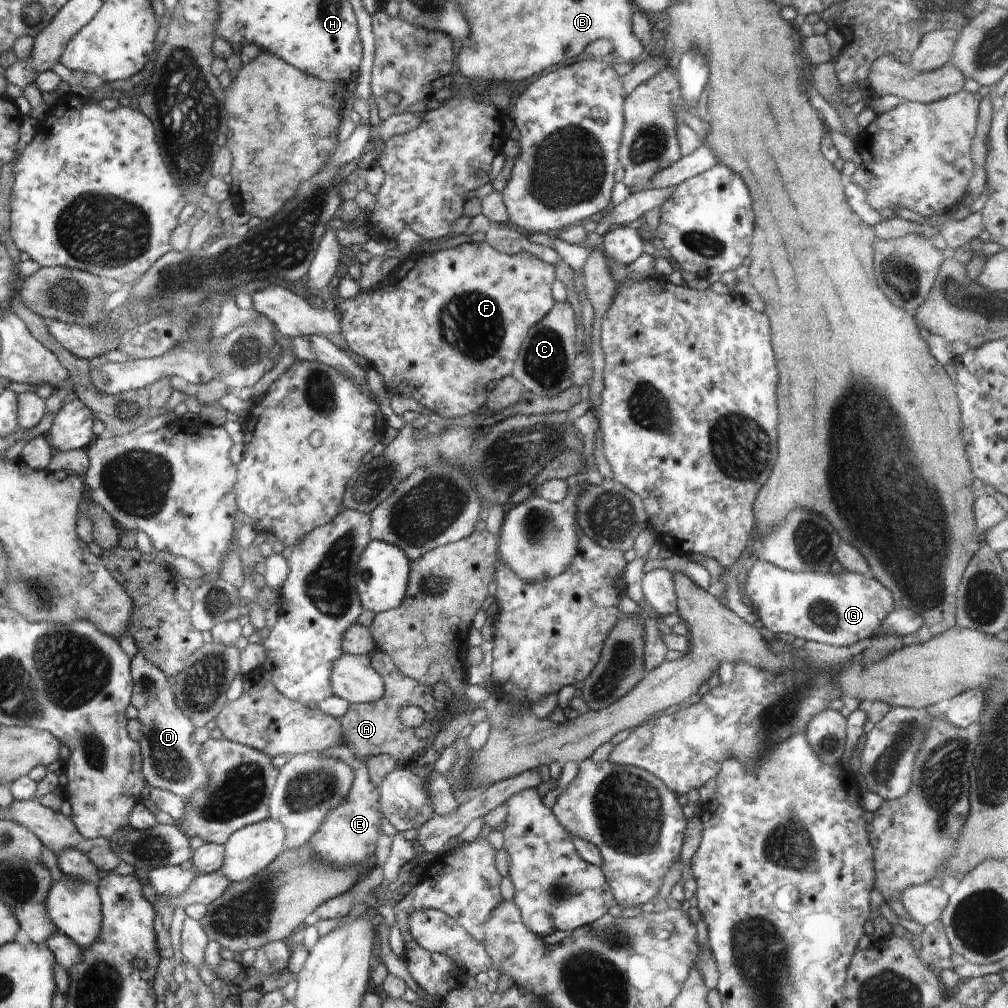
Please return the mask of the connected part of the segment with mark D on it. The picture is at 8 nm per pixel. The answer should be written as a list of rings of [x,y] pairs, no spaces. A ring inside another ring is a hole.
[[[137,651],[133,658],[134,694],[133,703],[138,710],[137,719],[142,723],[142,734],[139,743],[142,747],[143,770],[146,780],[152,787],[156,787],[179,796],[184,802],[193,797],[193,794],[209,783],[209,773],[205,770],[199,757],[201,744],[192,739],[195,726],[178,710],[176,691],[167,676],[157,666],[149,663],[146,657]]]

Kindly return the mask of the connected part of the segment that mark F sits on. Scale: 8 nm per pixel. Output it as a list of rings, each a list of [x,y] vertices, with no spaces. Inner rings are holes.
[[[480,241],[479,243],[475,242],[467,242],[462,243],[460,245],[455,245],[453,247],[446,247],[442,250],[436,250],[434,253],[428,252],[418,252],[417,255],[408,256],[408,258],[402,259],[396,271],[392,274],[389,274],[383,278],[380,283],[380,286],[374,288],[372,291],[359,292],[359,296],[353,299],[344,299],[344,302],[340,303],[336,306],[336,312],[340,321],[340,330],[342,336],[344,336],[344,340],[346,340],[346,349],[350,351],[353,356],[363,356],[370,362],[370,365],[375,368],[378,372],[380,372],[380,376],[382,376],[386,388],[389,390],[391,394],[398,393],[408,398],[413,398],[416,402],[420,402],[422,406],[429,408],[433,413],[440,414],[440,416],[444,416],[444,418],[460,418],[460,416],[466,416],[466,414],[474,414],[474,412],[478,412],[482,406],[484,406],[484,402],[486,402],[486,386],[492,382],[492,380],[500,380],[500,378],[504,378],[505,376],[510,375],[510,372],[513,371],[514,363],[516,362],[518,353],[520,352],[520,348],[522,348],[522,343],[524,342],[526,333],[533,328],[548,314],[548,311],[554,306],[555,300],[552,294],[552,285],[556,280],[556,275],[554,272],[554,267],[549,265],[547,262],[540,260],[537,256],[529,252],[519,252],[515,255],[505,255],[497,250],[494,250],[486,241]]]

